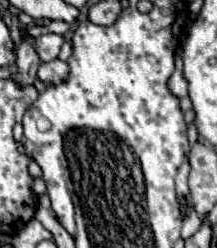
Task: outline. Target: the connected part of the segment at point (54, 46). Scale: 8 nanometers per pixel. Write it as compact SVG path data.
M42 34L42 36L34 38L36 52L38 52L40 60L42 62L50 62L50 60L58 58L58 52L60 52L62 42L64 42L64 38L58 36L58 34Z

